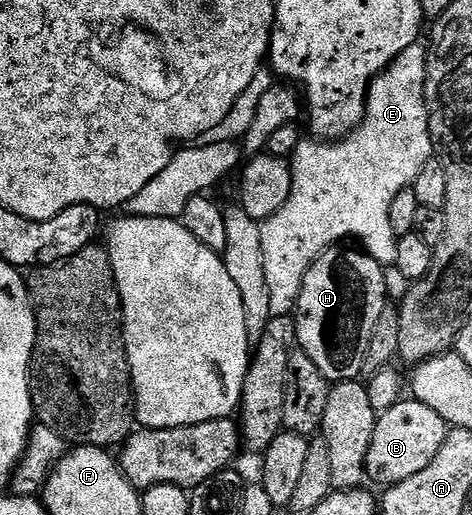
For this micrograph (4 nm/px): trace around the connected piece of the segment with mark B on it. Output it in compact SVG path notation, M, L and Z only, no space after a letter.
M413 398L399 400L392 410L378 417L372 434L372 446L368 446L367 477L381 486L389 486L404 482L404 478L412 478L412 474L420 474L420 470L426 469L428 462L440 454L447 431L444 418L440 418L436 410L424 406L424 402Z

